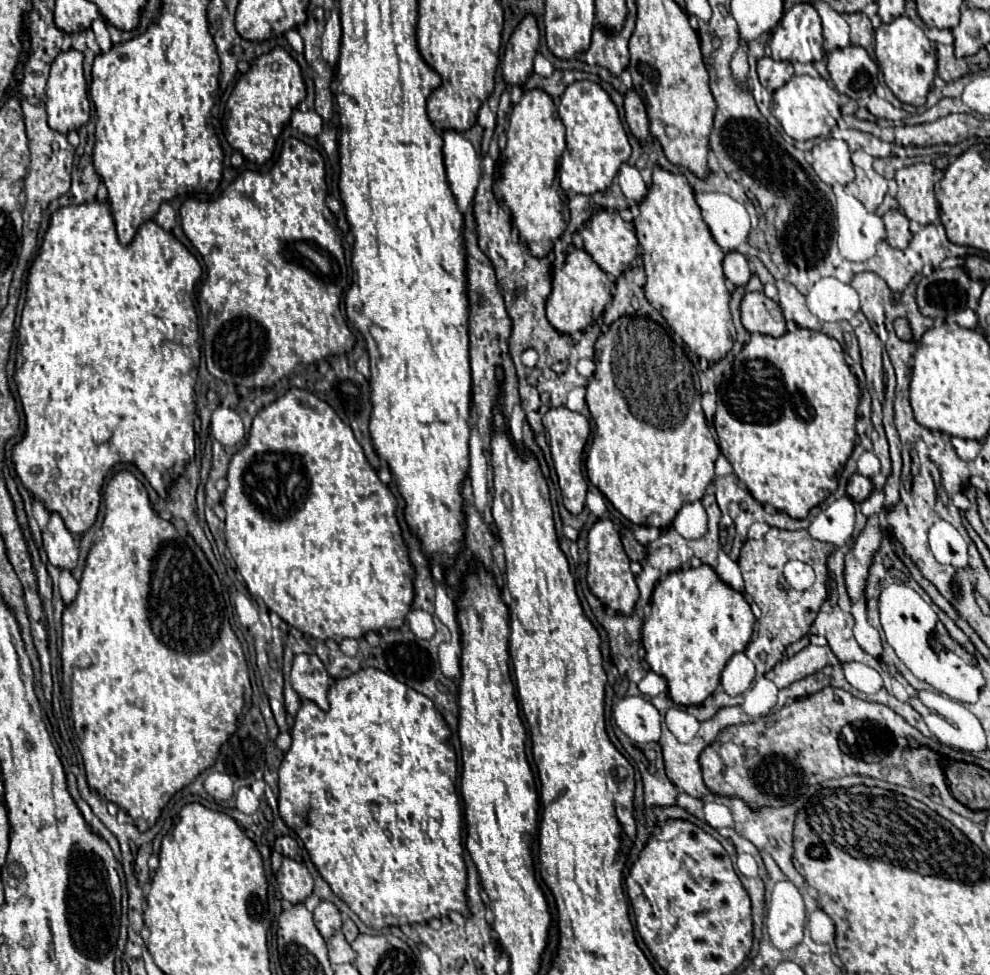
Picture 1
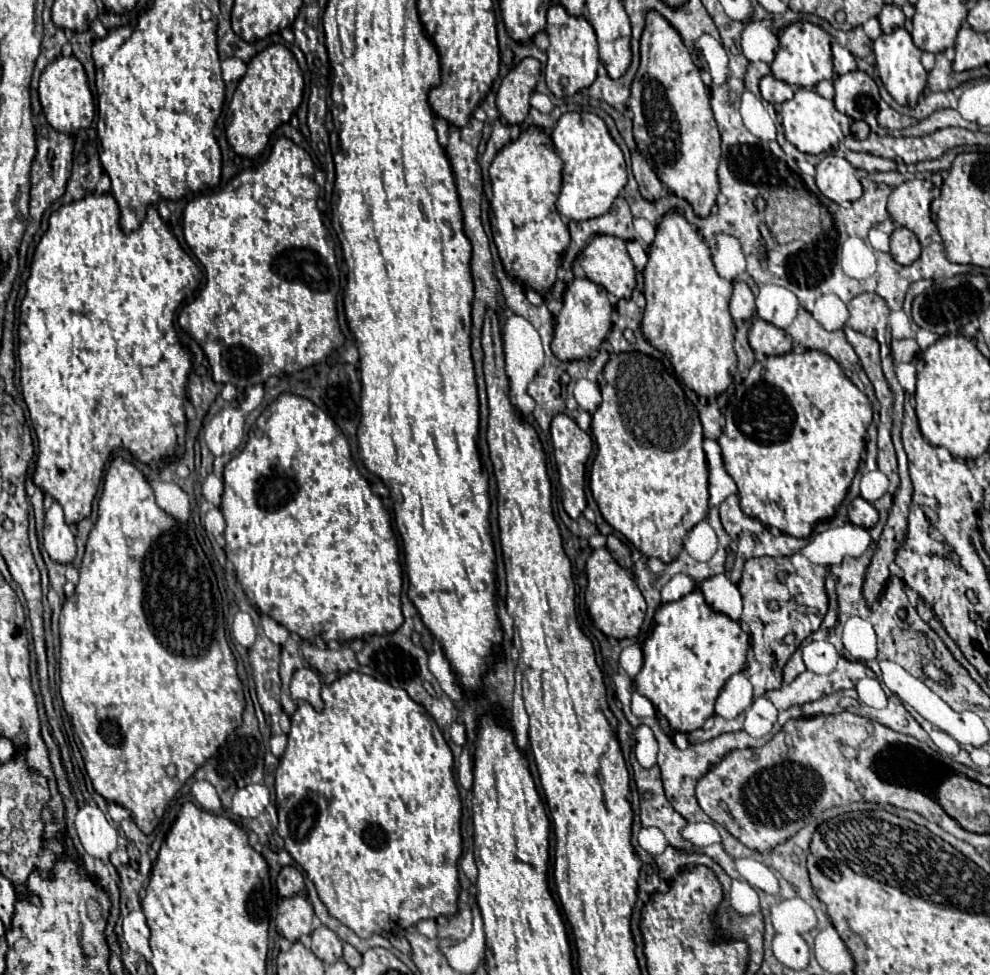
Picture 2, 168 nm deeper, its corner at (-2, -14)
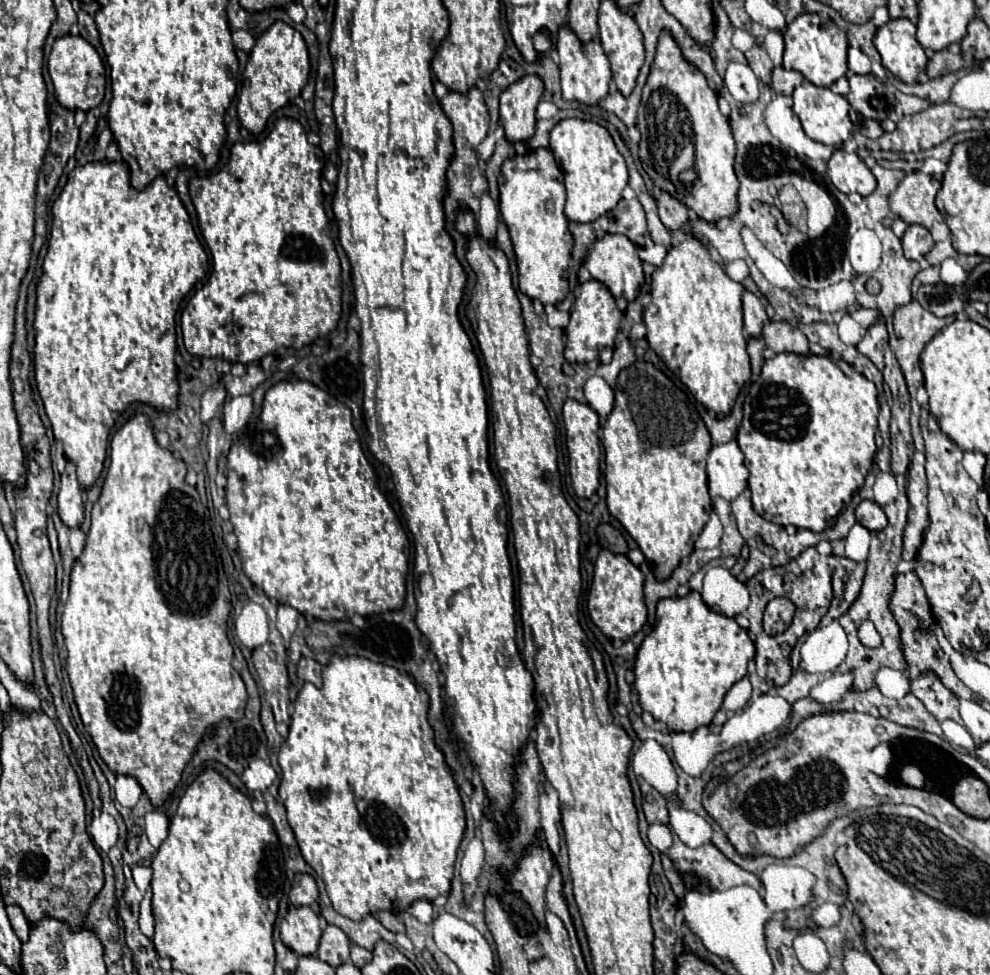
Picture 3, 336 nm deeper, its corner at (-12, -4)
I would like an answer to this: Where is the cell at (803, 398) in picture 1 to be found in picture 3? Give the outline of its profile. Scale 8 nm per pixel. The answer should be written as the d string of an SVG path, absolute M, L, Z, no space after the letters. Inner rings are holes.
M782 352L782 354L776 354L774 358L766 360L764 366L762 366L762 374L760 374L760 380L754 382L750 386L750 392L744 400L744 418L742 418L742 424L738 428L738 434L736 434L736 440L738 440L738 446L742 448L744 452L744 464L746 468L750 470L750 478L748 478L748 486L752 490L752 504L754 504L754 510L774 522L774 524L792 524L796 528L806 528L806 530L812 530L812 532L822 532L824 528L832 526L836 522L836 516L846 508L846 504L850 502L852 494L862 488L864 484L864 476L870 472L872 468L872 458L874 458L874 452L877 451L876 442L874 442L874 436L877 432L877 418L879 414L879 402L878 392L876 392L876 386L874 382L866 380L860 372L856 372L848 362L844 360L830 360L828 356L816 356L812 352L808 354L794 354L794 352Z

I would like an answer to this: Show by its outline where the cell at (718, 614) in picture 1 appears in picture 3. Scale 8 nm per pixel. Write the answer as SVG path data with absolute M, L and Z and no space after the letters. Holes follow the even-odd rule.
M690 592L684 598L664 598L658 602L658 624L656 630L652 630L634 662L634 688L640 694L640 706L642 710L652 712L656 720L662 720L668 724L674 732L694 732L700 726L708 726L722 706L724 694L728 688L738 682L746 674L748 660L754 658L754 642L748 636L748 630L740 628L734 618L728 618L724 614L718 614L710 610L702 596L698 592Z

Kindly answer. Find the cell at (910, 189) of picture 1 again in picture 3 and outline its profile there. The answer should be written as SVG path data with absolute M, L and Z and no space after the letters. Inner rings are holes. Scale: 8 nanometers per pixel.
M920 170L906 174L904 180L898 184L896 192L890 196L890 208L908 224L932 228L932 224L944 222L935 204L940 187L939 181Z

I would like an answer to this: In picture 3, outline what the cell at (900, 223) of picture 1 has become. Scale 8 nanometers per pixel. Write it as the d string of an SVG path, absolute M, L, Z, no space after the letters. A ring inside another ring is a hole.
M918 224L908 226L908 230L902 236L902 246L904 246L904 256L910 260L922 260L934 246L934 240L930 232Z

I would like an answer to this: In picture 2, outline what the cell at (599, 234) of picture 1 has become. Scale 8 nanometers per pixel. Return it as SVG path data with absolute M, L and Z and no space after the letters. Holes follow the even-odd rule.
M594 236L588 246L584 248L582 252L582 258L580 258L580 264L586 272L586 278L600 284L602 288L606 288L606 292L614 294L616 298L630 298L632 296L632 290L636 286L636 280L634 280L634 264L626 252L626 242L616 238L616 236Z

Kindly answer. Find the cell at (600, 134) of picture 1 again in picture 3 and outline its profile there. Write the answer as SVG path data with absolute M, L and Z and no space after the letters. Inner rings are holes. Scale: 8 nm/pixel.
M566 118L552 128L550 150L564 170L564 186L568 194L564 214L568 220L588 224L618 204L622 190L628 184L628 168L606 128L594 120Z

